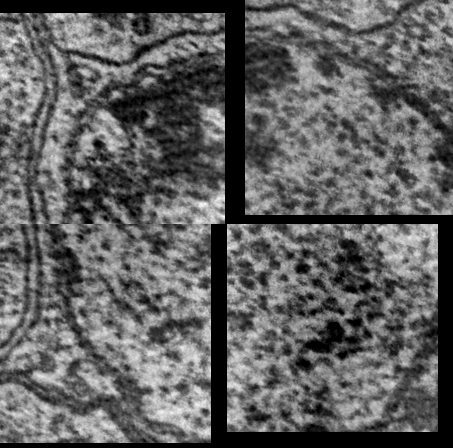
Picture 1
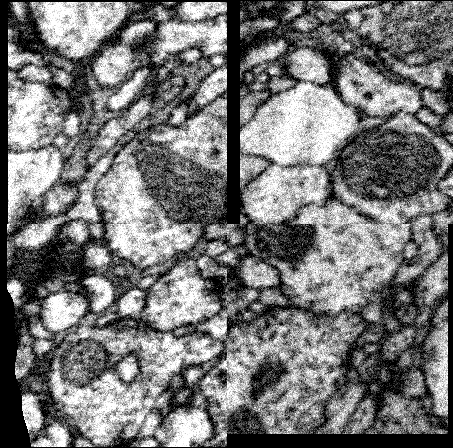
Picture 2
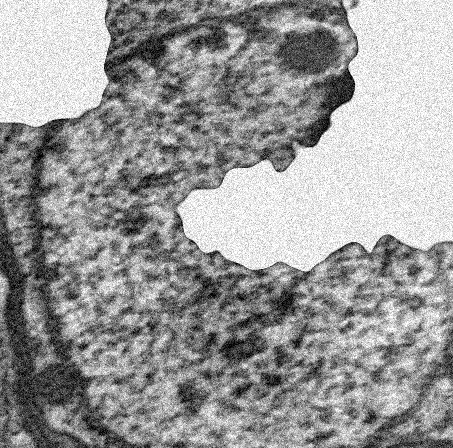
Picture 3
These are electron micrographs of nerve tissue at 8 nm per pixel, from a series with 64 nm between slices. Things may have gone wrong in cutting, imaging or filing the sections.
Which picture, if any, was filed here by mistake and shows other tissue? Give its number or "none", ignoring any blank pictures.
2

